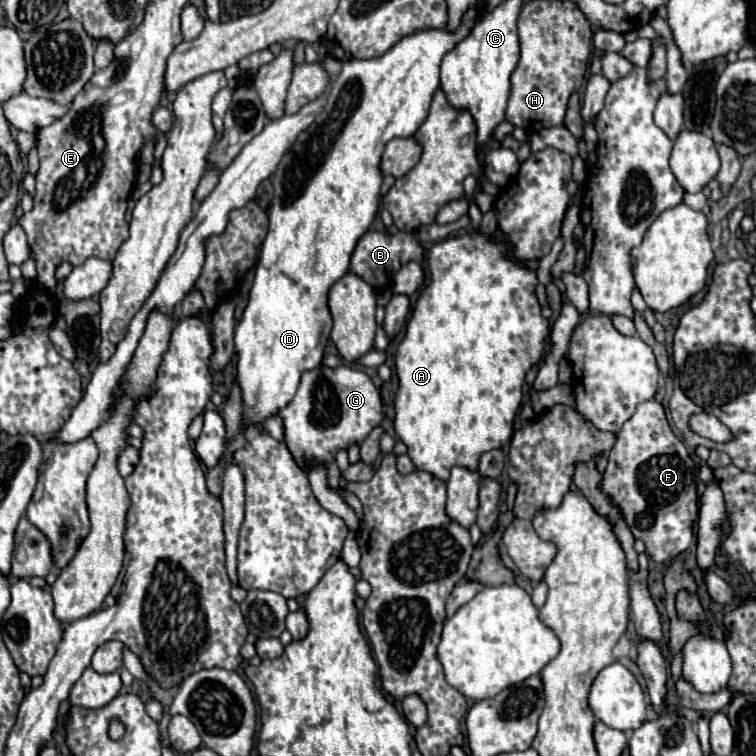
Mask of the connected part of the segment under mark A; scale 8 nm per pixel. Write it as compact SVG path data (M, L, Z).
M472 232L466 236L458 236L458 238L448 238L444 242L438 242L432 246L432 250L428 252L428 268L430 268L430 284L422 290L414 314L408 322L404 340L398 344L396 350L396 374L400 380L400 386L396 390L394 396L394 430L398 434L398 438L406 444L408 448L408 456L412 460L412 464L416 466L416 470L424 470L428 474L432 474L438 480L448 480L450 476L450 468L452 466L462 466L468 470L476 470L478 468L478 460L484 452L494 450L494 448L502 448L510 436L512 436L512 424L514 424L514 416L520 408L522 402L522 384L524 384L524 376L526 372L538 364L544 356L544 338L548 336L548 320L542 318L540 314L540 304L536 300L536 272L520 266L518 262L514 262L512 258L506 256L508 246L506 244L498 244L492 242L490 238L484 238L480 232Z

